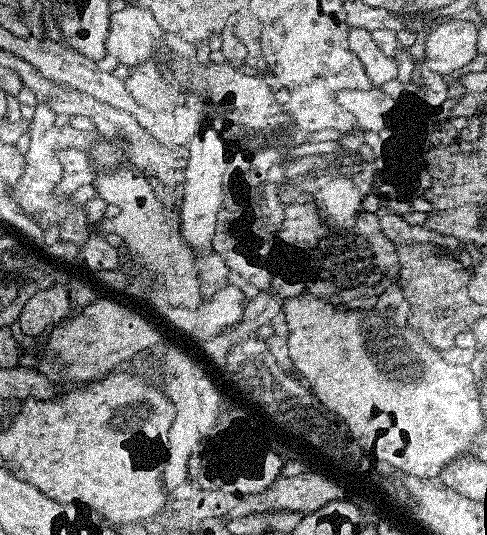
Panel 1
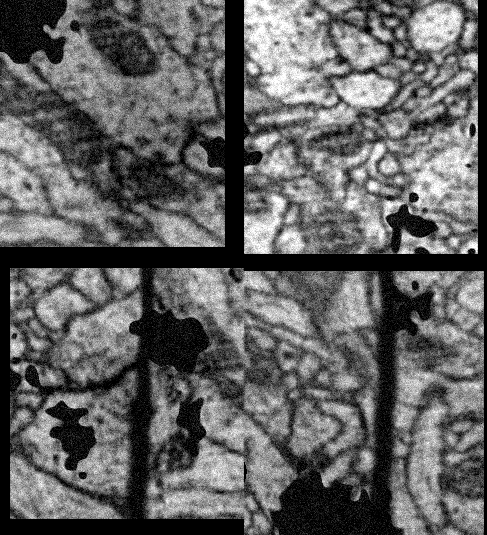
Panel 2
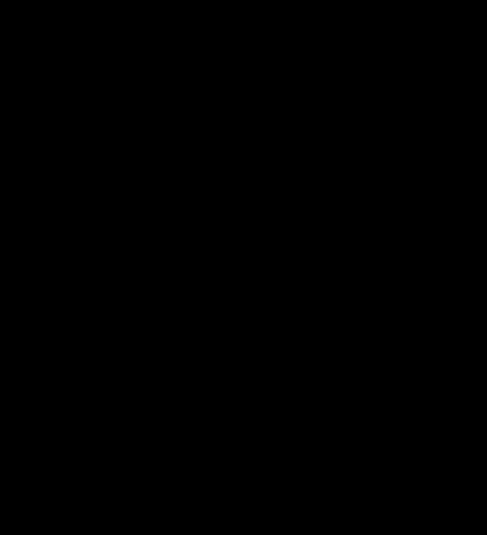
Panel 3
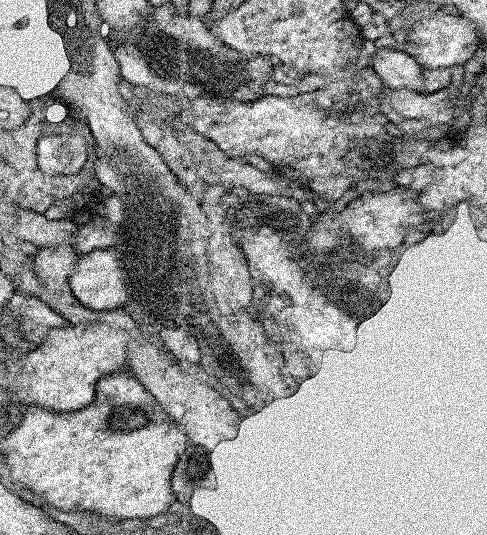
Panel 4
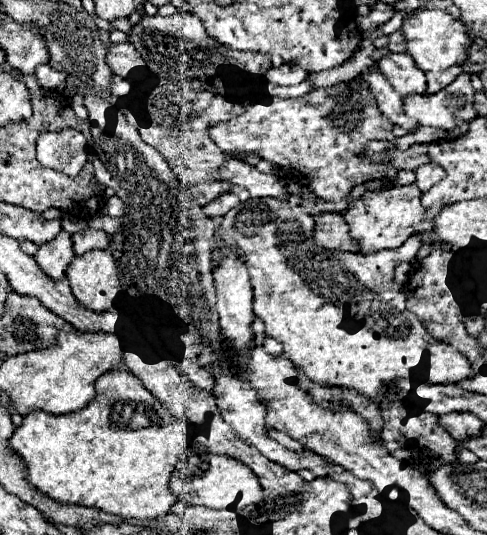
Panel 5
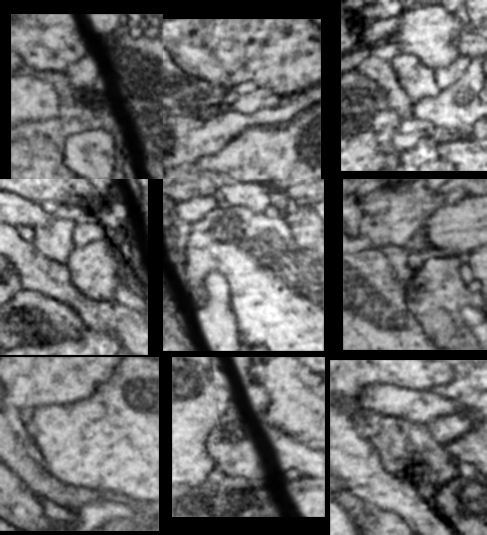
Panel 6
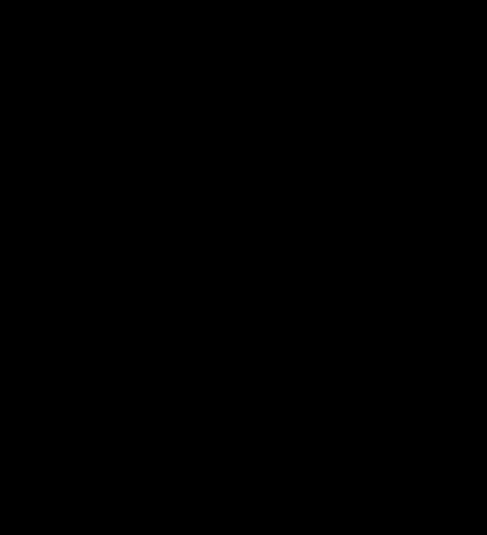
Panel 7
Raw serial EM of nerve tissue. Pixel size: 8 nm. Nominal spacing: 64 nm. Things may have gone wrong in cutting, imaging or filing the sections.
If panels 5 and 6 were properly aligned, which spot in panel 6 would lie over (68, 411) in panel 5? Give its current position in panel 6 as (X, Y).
(81, 399)

